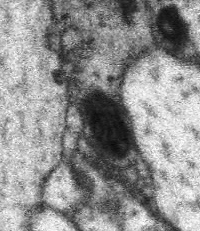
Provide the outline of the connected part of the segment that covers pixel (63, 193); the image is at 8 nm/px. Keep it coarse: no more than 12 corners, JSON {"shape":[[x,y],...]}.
{"shape":[[63,157],[43,180],[45,205],[76,210],[86,189]]}

